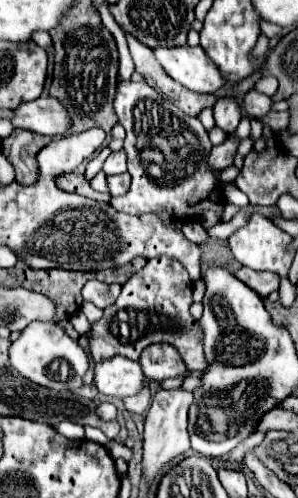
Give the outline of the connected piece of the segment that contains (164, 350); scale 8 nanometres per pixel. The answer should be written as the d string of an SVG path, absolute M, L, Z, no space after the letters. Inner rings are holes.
M151 344L151 346L147 346L141 352L139 364L143 366L143 372L147 374L147 378L157 380L157 382L187 372L179 352L175 352L175 348L171 348L171 344Z

